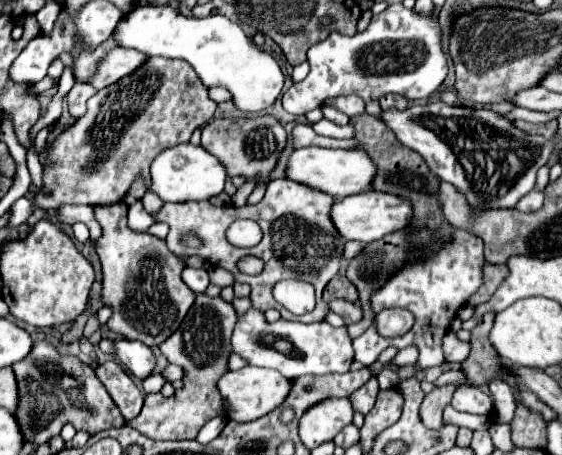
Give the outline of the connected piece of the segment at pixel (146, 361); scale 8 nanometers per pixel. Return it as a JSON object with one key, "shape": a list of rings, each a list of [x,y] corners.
{"shape":[[[115,339],[115,349],[117,349],[115,351],[117,361],[123,363],[141,381],[153,373],[157,361],[155,361],[153,351],[145,347],[143,343],[129,341],[129,339]]]}

